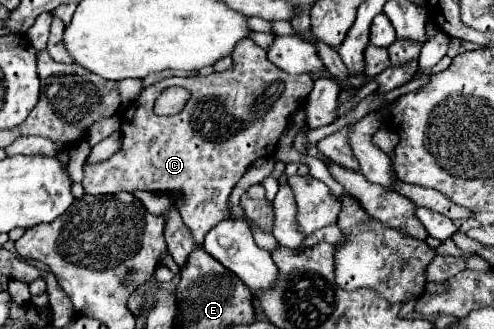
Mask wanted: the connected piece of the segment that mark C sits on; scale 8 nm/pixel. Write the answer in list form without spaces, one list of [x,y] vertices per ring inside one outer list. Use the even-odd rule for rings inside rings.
[[[251,39],[241,41],[233,51],[233,67],[223,73],[211,73],[207,77],[169,77],[163,79],[147,89],[135,99],[131,107],[125,109],[121,117],[121,131],[123,131],[123,145],[117,153],[113,153],[107,161],[87,163],[83,187],[89,195],[113,195],[119,191],[153,191],[153,193],[167,193],[175,191],[179,195],[177,207],[179,213],[193,233],[197,247],[205,239],[205,233],[213,229],[213,225],[233,219],[229,209],[229,195],[237,181],[245,175],[245,171],[257,159],[271,159],[277,151],[279,137],[289,125],[289,119],[295,111],[303,107],[309,93],[313,89],[311,75],[289,75],[283,69],[277,69],[269,59],[265,49],[255,45]],[[171,85],[181,85],[191,91],[191,99],[179,115],[173,117],[159,117],[153,113],[153,103],[159,93]]]

